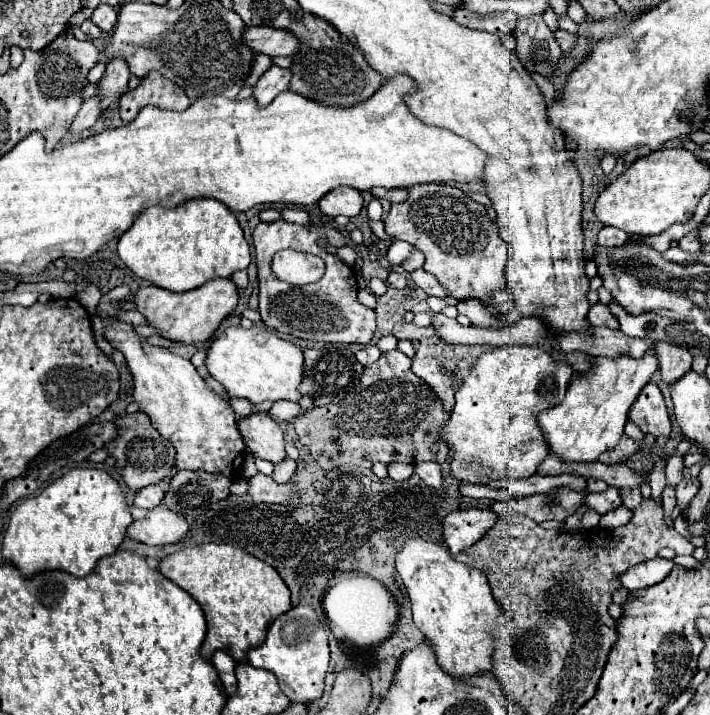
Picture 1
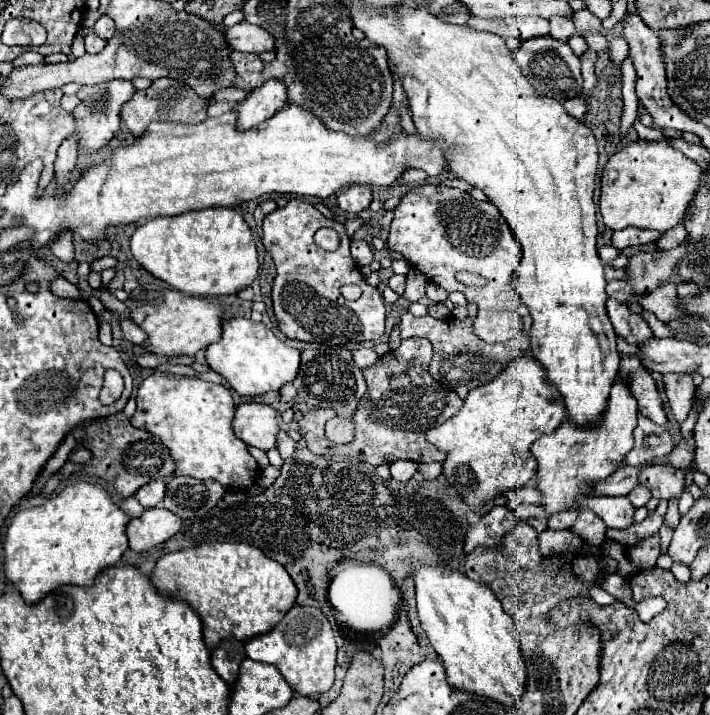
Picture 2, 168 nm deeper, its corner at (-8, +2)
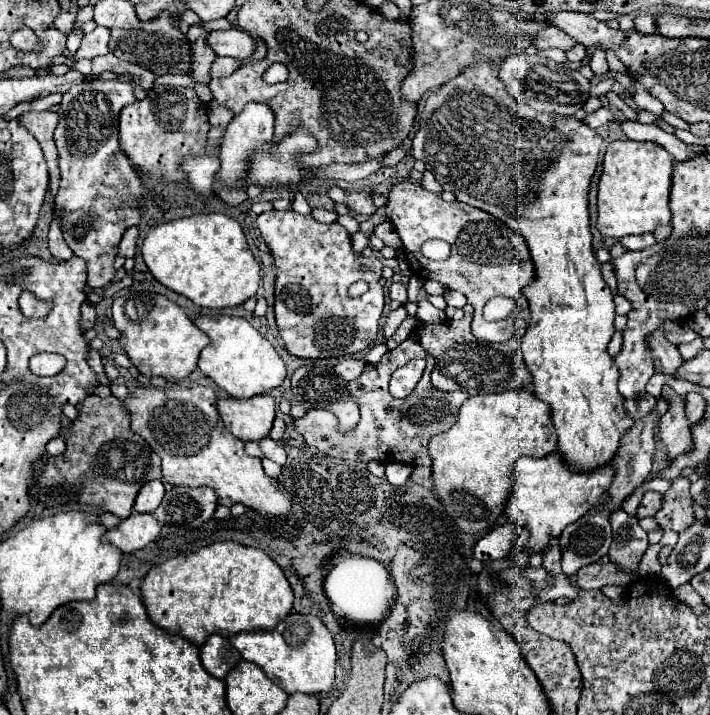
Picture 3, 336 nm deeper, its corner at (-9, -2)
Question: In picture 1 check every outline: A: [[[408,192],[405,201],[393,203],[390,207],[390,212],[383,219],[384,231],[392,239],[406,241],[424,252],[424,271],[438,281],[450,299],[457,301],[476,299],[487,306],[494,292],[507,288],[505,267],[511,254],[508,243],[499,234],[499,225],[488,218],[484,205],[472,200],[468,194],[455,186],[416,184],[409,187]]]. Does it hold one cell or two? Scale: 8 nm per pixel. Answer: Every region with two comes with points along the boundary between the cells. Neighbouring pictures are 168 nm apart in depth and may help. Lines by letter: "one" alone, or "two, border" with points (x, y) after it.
A: one

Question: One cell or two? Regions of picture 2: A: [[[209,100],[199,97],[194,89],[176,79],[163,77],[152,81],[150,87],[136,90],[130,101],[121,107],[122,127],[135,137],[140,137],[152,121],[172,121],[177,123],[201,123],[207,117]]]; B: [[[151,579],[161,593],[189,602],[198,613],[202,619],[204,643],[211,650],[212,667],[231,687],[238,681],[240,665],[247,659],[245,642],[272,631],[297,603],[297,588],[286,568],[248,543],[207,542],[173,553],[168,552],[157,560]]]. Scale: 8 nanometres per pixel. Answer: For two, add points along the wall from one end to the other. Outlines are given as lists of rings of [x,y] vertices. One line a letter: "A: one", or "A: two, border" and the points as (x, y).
A: one
B: two, border (244, 642), (229, 636), (221, 640), (211, 650)

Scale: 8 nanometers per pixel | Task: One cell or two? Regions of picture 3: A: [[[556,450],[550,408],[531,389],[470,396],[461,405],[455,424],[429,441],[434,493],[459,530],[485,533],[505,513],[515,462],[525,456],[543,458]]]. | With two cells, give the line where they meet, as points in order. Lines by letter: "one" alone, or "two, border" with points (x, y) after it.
A: one

